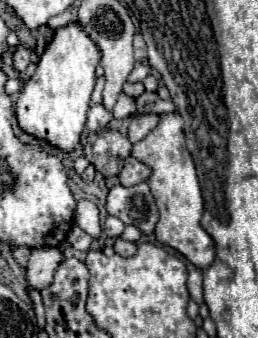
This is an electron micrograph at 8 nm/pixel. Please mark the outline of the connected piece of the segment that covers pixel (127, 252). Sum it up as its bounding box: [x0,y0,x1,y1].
[114,238,136,258]

